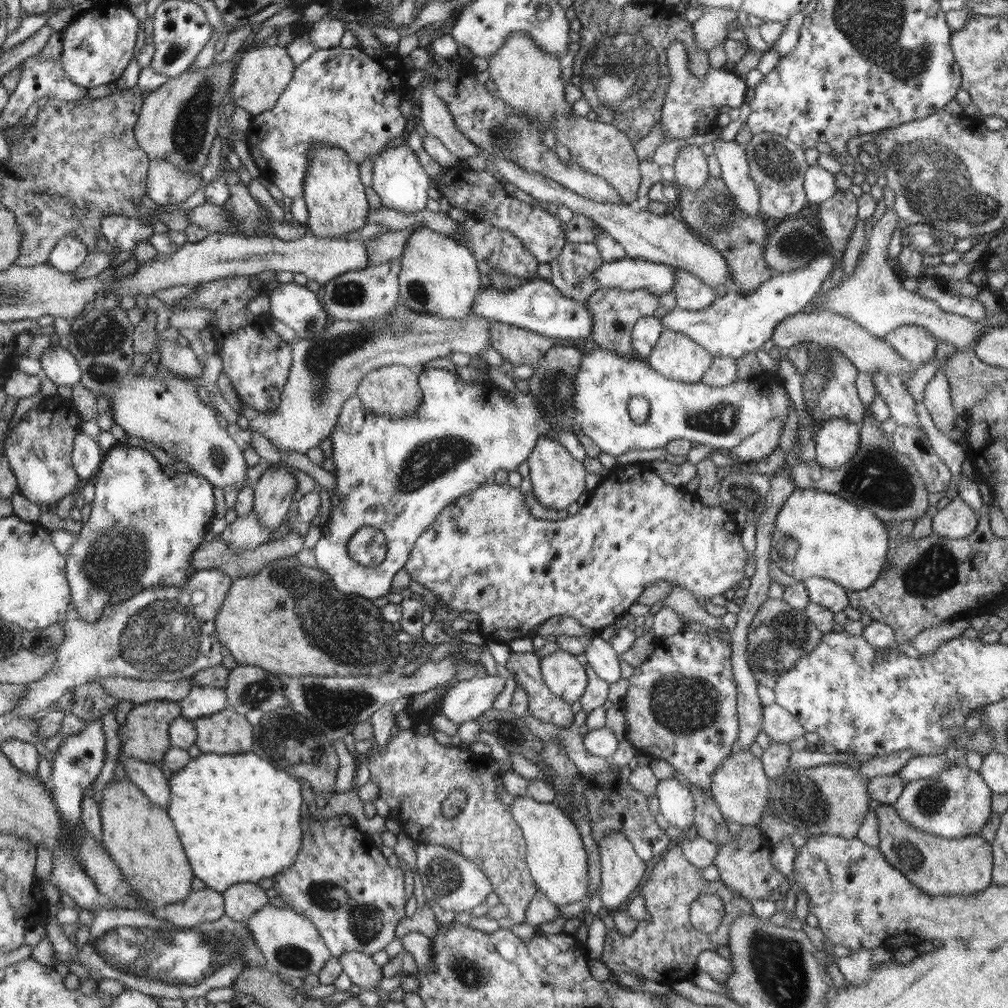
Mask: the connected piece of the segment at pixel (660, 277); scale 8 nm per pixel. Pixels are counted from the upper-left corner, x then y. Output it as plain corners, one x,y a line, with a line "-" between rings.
627,256
616,262
603,261
600,268
594,270
594,277
602,287
616,287
625,291
648,289
660,295
672,292
676,267

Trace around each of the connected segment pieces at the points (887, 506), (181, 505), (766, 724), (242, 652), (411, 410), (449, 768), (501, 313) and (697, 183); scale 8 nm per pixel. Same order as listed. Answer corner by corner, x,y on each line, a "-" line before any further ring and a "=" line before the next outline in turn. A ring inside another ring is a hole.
872,415
863,417
860,425
860,443
858,452
840,468
828,470
820,466
816,460
810,462
800,462
798,464
788,465
784,459
784,452
779,448
776,452
769,454
764,460
756,463
738,463
731,466
719,468
718,477
726,478
726,474
746,474
752,472
772,476
778,470
786,470
792,476
795,488
814,488
824,490
829,494
836,494
839,498
844,498
847,502
868,508
877,518
883,521
895,521
896,523
904,520
916,521
928,512
930,502
928,502
928,492
924,481
916,470
912,460
904,454
895,450
890,440
884,436
881,430
880,422
=
124,441
115,446
109,453
105,454
100,468
97,474
94,476
95,486
95,500
92,502
92,514
88,518
88,521
82,525
80,535
75,534
74,543
70,545
70,553
65,556
66,560
66,576
71,590
71,604
74,606
74,610
78,612
78,618
82,618
84,622
96,622
104,608
114,604
114,602
124,602
128,598
132,598
134,594
150,588
150,586
176,586
176,588
182,588
190,576
194,576
195,568
192,568
192,554
194,550
198,550
200,542
203,541
212,520
215,518
215,495
214,485
206,479
201,477
194,471
186,473
178,473
174,477
169,477
162,466
158,463
158,460
148,450
144,449
143,445
137,442
=
778,703
762,706
762,730
774,743
789,743
806,734
802,723
=
297,556
288,558
276,558
274,562
270,562
268,566
264,566
260,572
244,576
244,578
232,578
230,580
230,588
226,594
226,600
222,604
222,608
218,610
216,616
216,635
218,635
219,643
226,645
233,654
238,665
254,665
263,668
266,672
276,674
284,674
285,676
380,676
384,673
393,671
392,666
396,664
396,658
402,654
401,644
396,636
397,630
394,630
394,623
388,622
381,617
381,612
376,607
372,599
365,599
354,593
343,593
336,590
334,583
330,580
327,572
318,568
308,567
300,564
=
386,366
362,378
357,389
357,396
363,406
376,415
388,416
388,418
406,418
419,412
423,404
424,394
419,386
417,370
406,366
=
415,727
394,730
382,752
375,745
363,758
369,762
371,780
378,786
379,798
385,800
391,808
389,818
394,819
401,832
408,835
416,844
442,846
473,863
490,882
493,893
499,896
501,904
507,909
507,918
510,918
513,926
526,923
526,910
538,891
527,868
527,843
523,838
523,832
510,813
510,805
503,804
498,799
499,781
504,773
500,771
498,761
490,756
476,754
469,748
444,746
438,743
433,735
420,734
-
454,790
464,792
468,802
458,815
446,818
442,815
442,802
=
536,278
524,280
518,288
498,290
494,286
480,288
472,313
504,324
525,328
548,338
570,338
583,342
593,334
594,319
585,303
564,296
551,282
=
687,144
676,151
674,184
694,192
700,190
710,178
706,157
700,147
694,144

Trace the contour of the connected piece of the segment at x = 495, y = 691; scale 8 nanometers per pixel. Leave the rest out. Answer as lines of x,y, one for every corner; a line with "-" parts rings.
499,675
460,681
444,693
441,712
456,724
477,719
492,708
505,682
506,679

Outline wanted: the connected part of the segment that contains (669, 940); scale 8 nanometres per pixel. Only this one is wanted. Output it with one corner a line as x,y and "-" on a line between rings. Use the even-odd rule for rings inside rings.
680,844
666,851
659,865
649,871
639,890
646,901
648,920
640,921
631,935
622,937
615,928
607,929
600,960
609,968
613,978
620,973
629,973
671,987
696,972
696,960
702,951
728,947
730,925
738,918
756,916
750,901
725,886
719,878
708,882
702,871
686,859
-
700,894
720,897
726,906
726,914
714,933
698,930
689,920
690,905

